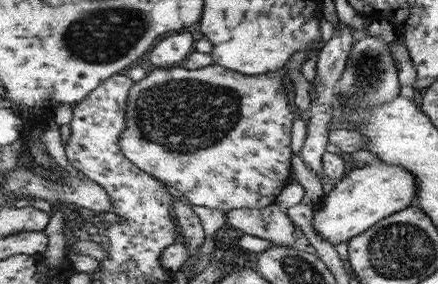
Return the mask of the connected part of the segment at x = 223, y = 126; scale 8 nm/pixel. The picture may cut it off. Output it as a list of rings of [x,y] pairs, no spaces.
[[[207,65],[203,69],[189,71],[179,67],[155,68],[145,79],[135,82],[130,91],[129,105],[127,107],[127,131],[123,132],[119,144],[122,152],[130,158],[135,165],[140,166],[147,173],[175,188],[187,201],[193,205],[210,207],[211,209],[232,210],[239,208],[261,209],[277,199],[281,189],[289,181],[289,167],[291,167],[291,121],[293,113],[287,109],[287,87],[285,87],[285,73],[283,69],[275,73],[259,73],[259,75],[247,75],[239,73],[235,69],[227,69],[223,65]]]

